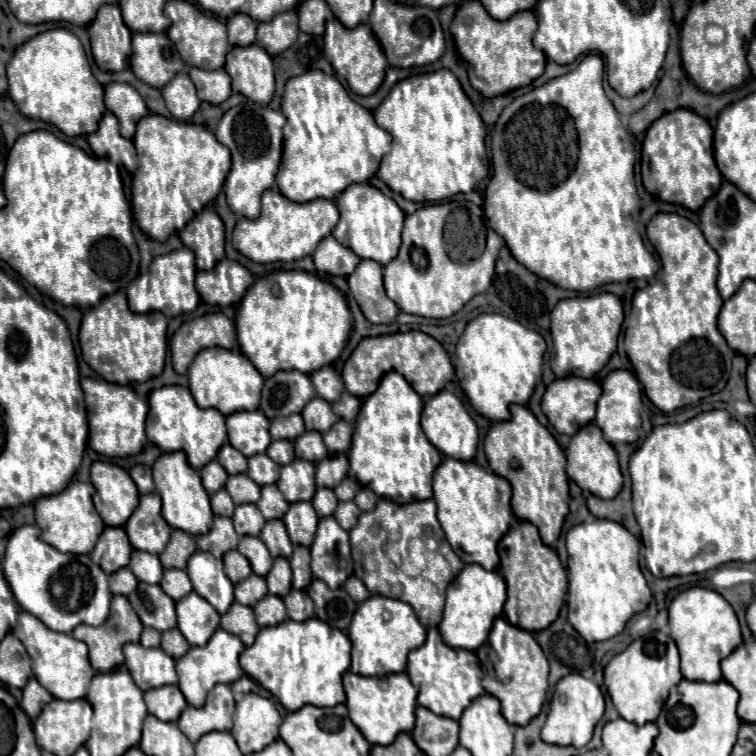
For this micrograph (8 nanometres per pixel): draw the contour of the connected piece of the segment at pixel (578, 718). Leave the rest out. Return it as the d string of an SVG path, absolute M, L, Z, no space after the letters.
M570 673L562 677L556 685L552 703L550 703L550 713L546 717L546 723L542 727L542 739L550 745L572 745L572 747L584 747L594 733L596 723L604 715L604 697L600 687L582 677L580 673Z

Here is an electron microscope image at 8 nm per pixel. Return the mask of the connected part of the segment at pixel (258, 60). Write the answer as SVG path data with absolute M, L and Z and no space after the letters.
M260 45L234 47L226 55L226 73L232 77L232 91L268 105L274 95L274 65L272 57Z

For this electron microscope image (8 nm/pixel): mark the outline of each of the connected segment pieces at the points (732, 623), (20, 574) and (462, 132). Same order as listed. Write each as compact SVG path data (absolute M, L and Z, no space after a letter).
M692 587L682 591L668 607L670 611L670 635L678 645L682 659L682 675L688 681L716 683L722 679L720 661L742 645L742 633L730 603L716 591L704 587Z
M22 525L16 531L12 531L2 567L4 567L4 577L20 609L38 617L52 631L72 633L72 629L80 623L102 625L108 617L110 599L112 599L112 593L108 591L108 575L96 563L92 563L88 555L66 555L60 553L58 549L52 549L52 545L40 539L40 529L36 529L36 525Z
M440 69L428 75L414 75L404 81L398 81L388 97L380 103L376 111L370 111L376 125L386 129L392 137L390 151L384 155L384 161L378 169L378 179L382 179L392 191L400 193L404 199L414 203L422 201L442 201L458 193L470 193L478 181L488 175L488 157L486 157L486 129L484 123L462 91L458 79L452 71Z

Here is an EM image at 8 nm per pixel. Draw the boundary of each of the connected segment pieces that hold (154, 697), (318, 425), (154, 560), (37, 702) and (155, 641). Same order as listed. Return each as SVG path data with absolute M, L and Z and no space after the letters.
M176 685L156 687L144 693L148 713L160 717L160 721L178 721L180 713L186 709L186 699Z
M314 397L304 407L304 411L300 415L306 423L306 429L308 431L318 431L318 433L326 433L338 421L338 417L332 413L332 407L328 405L328 401L324 401L320 397Z
M134 551L128 567L132 569L132 573L136 575L138 581L144 581L144 583L150 583L150 585L160 583L160 577L164 573L164 567L160 565L158 555L152 555L152 553Z
M32 677L32 681L28 681L28 685L24 687L24 697L20 701L24 713L34 721L40 713L42 713L42 707L52 701L54 697Z
M144 627L142 637L140 637L140 643L142 643L144 647L160 647L160 631Z

